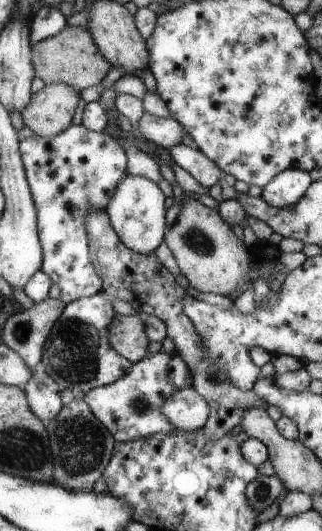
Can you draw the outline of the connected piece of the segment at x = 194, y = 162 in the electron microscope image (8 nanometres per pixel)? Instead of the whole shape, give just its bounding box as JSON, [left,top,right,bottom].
[169,143,225,189]

